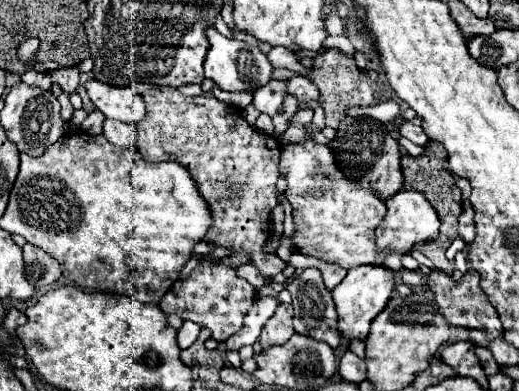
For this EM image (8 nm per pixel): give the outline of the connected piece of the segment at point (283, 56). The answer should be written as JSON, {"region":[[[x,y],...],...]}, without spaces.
{"region":[[[271,48],[271,52],[267,54],[267,58],[269,58],[269,62],[273,64],[273,68],[289,68],[289,70],[293,70],[295,74],[299,74],[299,72],[311,74],[311,72],[313,72],[313,68],[305,70],[305,68],[301,66],[301,60],[299,60],[291,50],[285,50],[285,48]]]}

